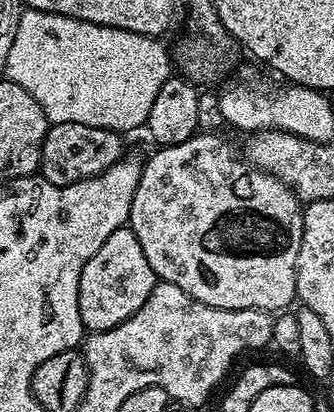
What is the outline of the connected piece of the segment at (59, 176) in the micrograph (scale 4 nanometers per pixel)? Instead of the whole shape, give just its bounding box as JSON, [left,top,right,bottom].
[38,124,124,186]

